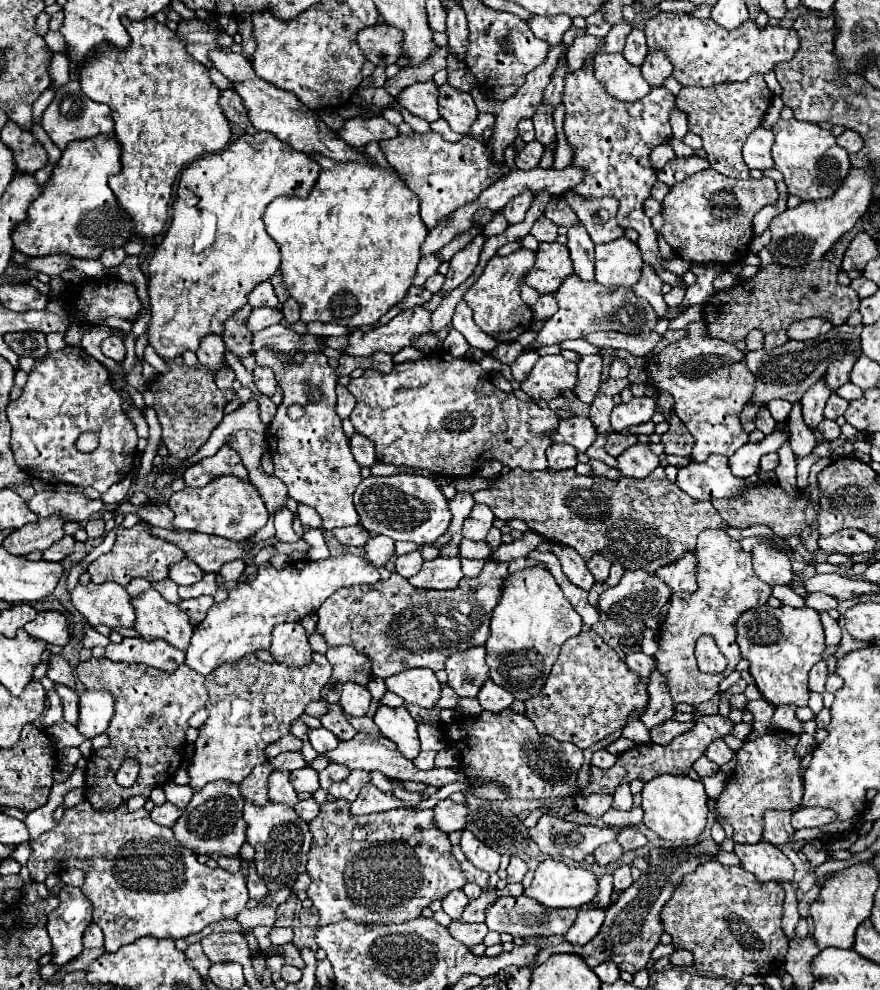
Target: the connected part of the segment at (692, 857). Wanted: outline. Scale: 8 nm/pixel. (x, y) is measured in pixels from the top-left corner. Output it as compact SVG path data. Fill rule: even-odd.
M703 839L691 847L681 849L651 849L649 851L649 871L641 875L629 889L625 889L615 903L609 905L607 917L599 929L599 933L587 945L573 945L565 941L557 947L543 949L545 957L553 953L576 953L585 959L585 963L593 969L605 961L611 961L619 967L619 971L637 973L647 967L651 959L651 951L659 945L659 937L663 935L661 909L669 901L675 891L675 885L681 883L681 877L695 869L703 859L713 859L719 853L719 845L713 839Z

